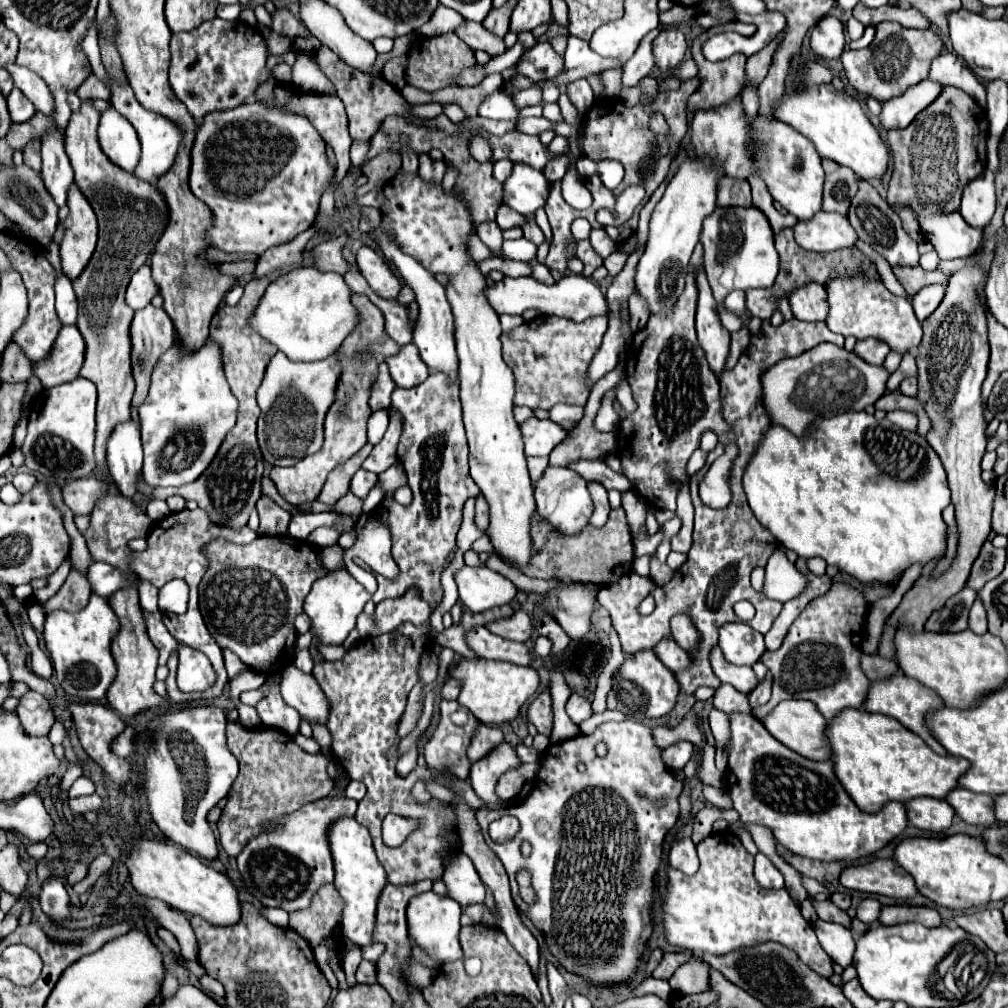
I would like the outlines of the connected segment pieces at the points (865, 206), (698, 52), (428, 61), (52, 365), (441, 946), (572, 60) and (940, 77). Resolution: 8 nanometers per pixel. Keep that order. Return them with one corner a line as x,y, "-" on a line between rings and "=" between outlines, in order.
860,179
858,187
860,189
854,195
850,211
848,211
850,225
856,229
858,237
866,241
874,251
878,251
890,265
916,265
920,257
918,247
916,247
916,241
904,231
900,217
890,209
886,199
882,199
880,193
868,181
=
730,21
730,23
726,23
726,25
712,27
710,31
704,31
700,37
694,39
694,43
692,43
692,57
694,57
696,65
698,65
700,87
698,87
698,91
688,99
688,109
690,109
690,111
708,109
708,107
718,107
718,105
722,105
722,103
728,103
732,97
736,97
736,95
740,93
740,89
742,89
742,85
744,85
744,79
746,79
746,55
736,53
736,55
732,55
732,57
728,57
728,59
724,59
724,61
716,61
716,63
708,61
708,59
702,55
702,43
704,43
708,37
714,37
714,35
718,35
718,33
724,33
724,31
736,31
736,33
740,33
740,35
750,37
750,35
754,35
756,25
740,23
740,21
=
448,33
448,35
438,35
438,37
414,37
410,51
408,51
408,67
406,67
406,83
422,89
422,91
438,91
444,89
448,85
452,85
456,81
456,77
464,71
476,65
476,57
474,51
456,35
456,33
=
74,325
62,327
50,355
42,361
32,363
34,375
40,379
42,387
68,383
78,377
84,361
84,339
=
434,891
416,895
410,899
408,903
408,933
412,937
412,941
420,947
424,947
428,951
430,957
434,957
440,965
448,963
452,959
460,959
462,951
460,951
460,943
458,943
458,931
460,931
460,905
454,899
448,897
440,897
=
578,37
568,39
568,47
564,53
564,65
568,67
568,75
564,79
552,79
556,85
568,85
576,79
594,75
596,71
606,71
606,69
622,69
624,63
618,59
604,59
598,53
594,53
588,45
588,41
582,41
=
940,53
932,65
928,79
934,79
940,85
954,85
962,91
966,91
970,97
974,97
982,107
986,101
986,91
982,83
976,79
976,75
958,59
954,53

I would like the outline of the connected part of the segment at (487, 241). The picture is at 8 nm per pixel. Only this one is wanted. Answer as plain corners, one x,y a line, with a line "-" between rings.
484,221
476,227
476,233
478,237
482,239
482,243
496,255
496,257
502,257
502,242
504,241
502,229
494,223
494,221

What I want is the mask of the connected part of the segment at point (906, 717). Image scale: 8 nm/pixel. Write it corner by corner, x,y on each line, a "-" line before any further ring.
896,673
892,675
892,679
878,679
878,681
872,681
870,687
868,687
868,693
866,693
866,701
864,701
864,709
870,711
870,713
880,713
880,715
886,715
886,717
892,717
896,721
900,721
906,729
914,731
916,735
920,735
936,753
940,755
946,755
948,751
944,749
942,745
938,745
932,735
928,735
928,731
924,731
924,715
928,711
932,711
932,707
940,707
944,705
942,699
928,687
924,687
922,683
918,683
916,679
912,677
906,677
902,673

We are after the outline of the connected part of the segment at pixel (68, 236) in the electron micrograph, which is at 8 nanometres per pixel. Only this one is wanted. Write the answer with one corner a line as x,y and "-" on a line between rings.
76,185
70,187
68,195
70,213
64,219
64,239
60,245
60,261
62,271
70,281
76,281
80,273
86,269
98,241
98,225
96,215
90,203
84,199

